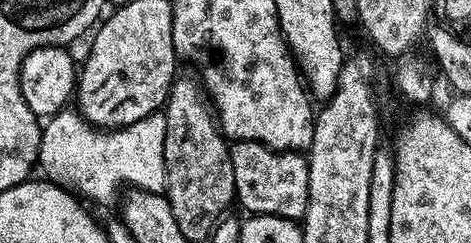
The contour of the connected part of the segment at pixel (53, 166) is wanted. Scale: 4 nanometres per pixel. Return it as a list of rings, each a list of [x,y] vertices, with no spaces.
[[[74,107],[63,108],[57,114],[46,117],[42,125],[41,146],[38,167],[50,183],[66,186],[80,197],[88,196],[99,204],[111,204],[120,199],[126,188],[140,188],[146,192],[167,191],[167,171],[165,170],[165,118],[162,111],[141,118],[127,128],[95,128]]]

